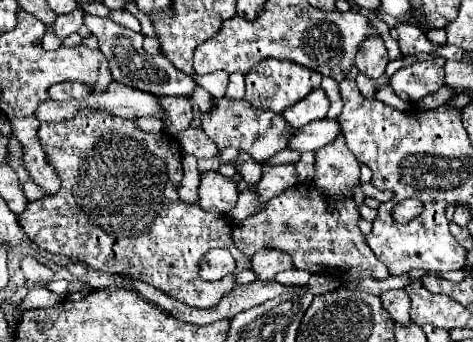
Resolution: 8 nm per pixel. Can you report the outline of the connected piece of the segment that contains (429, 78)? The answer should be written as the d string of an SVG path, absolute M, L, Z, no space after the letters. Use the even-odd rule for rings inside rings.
M414 63L390 77L390 87L402 101L420 101L444 85L444 69L436 63Z

